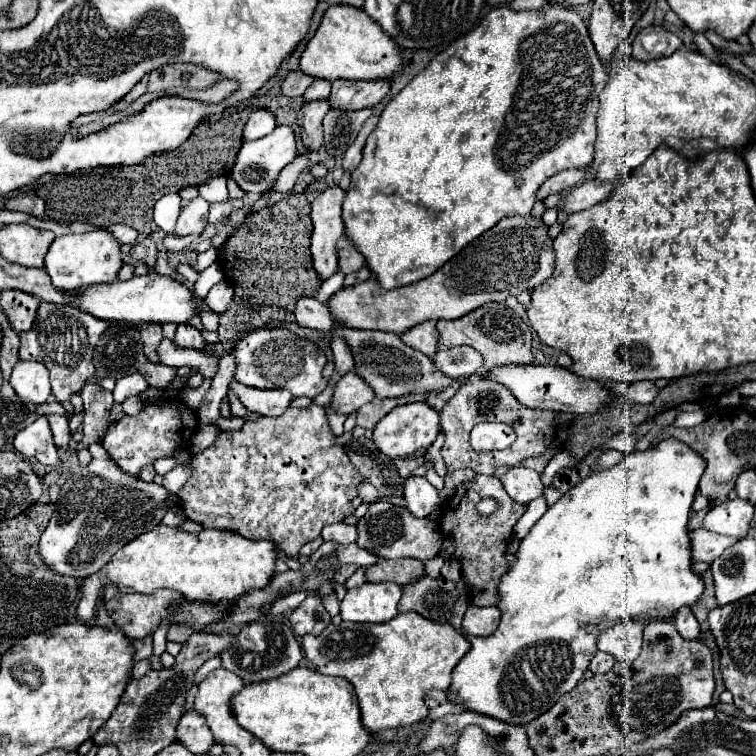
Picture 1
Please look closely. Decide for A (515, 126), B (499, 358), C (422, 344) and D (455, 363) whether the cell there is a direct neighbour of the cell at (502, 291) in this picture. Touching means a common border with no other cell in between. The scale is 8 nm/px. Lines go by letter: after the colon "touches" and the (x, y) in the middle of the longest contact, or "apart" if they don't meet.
A: touches (447, 260)
B: touches (470, 311)
C: touches (417, 324)
D: apart

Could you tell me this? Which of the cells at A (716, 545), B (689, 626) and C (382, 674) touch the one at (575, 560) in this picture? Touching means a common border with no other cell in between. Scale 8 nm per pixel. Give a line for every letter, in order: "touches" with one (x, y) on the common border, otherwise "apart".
A: touches (689, 548)
B: touches (678, 609)
C: touches (457, 664)

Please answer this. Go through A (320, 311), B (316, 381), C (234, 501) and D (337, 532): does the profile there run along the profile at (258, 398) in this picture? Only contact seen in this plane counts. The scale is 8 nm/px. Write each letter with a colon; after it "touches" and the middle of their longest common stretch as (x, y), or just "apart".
A: apart
B: touches (264, 388)
C: touches (276, 416)
D: apart

